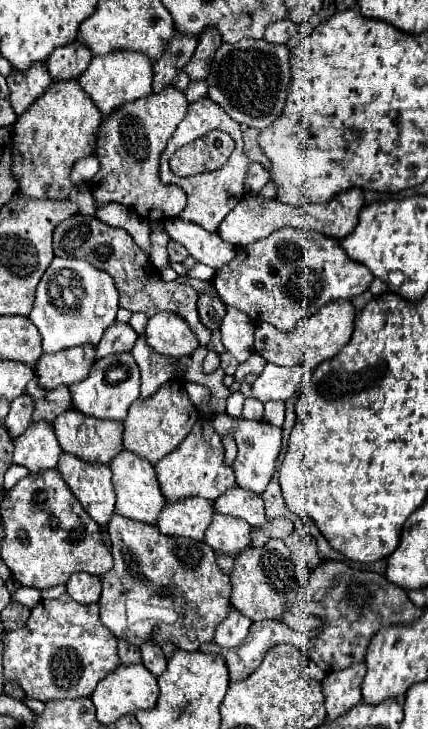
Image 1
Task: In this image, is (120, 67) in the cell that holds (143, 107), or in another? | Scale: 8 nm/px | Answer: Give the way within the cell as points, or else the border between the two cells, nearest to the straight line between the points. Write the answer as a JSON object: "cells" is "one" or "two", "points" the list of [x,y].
{"cells":"two","points":[[103,117],[108,117],[116,108],[120,108],[120,106],[132,102],[132,100],[137,100],[153,93]]}

